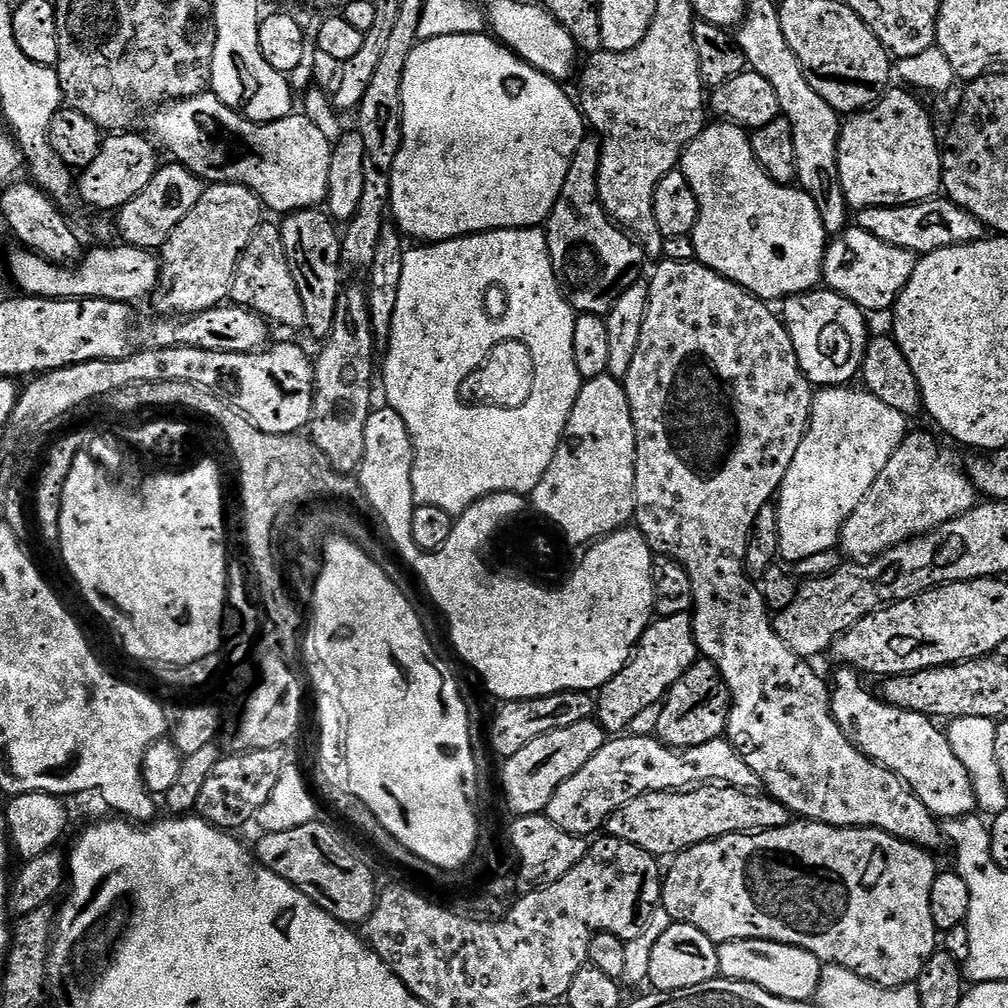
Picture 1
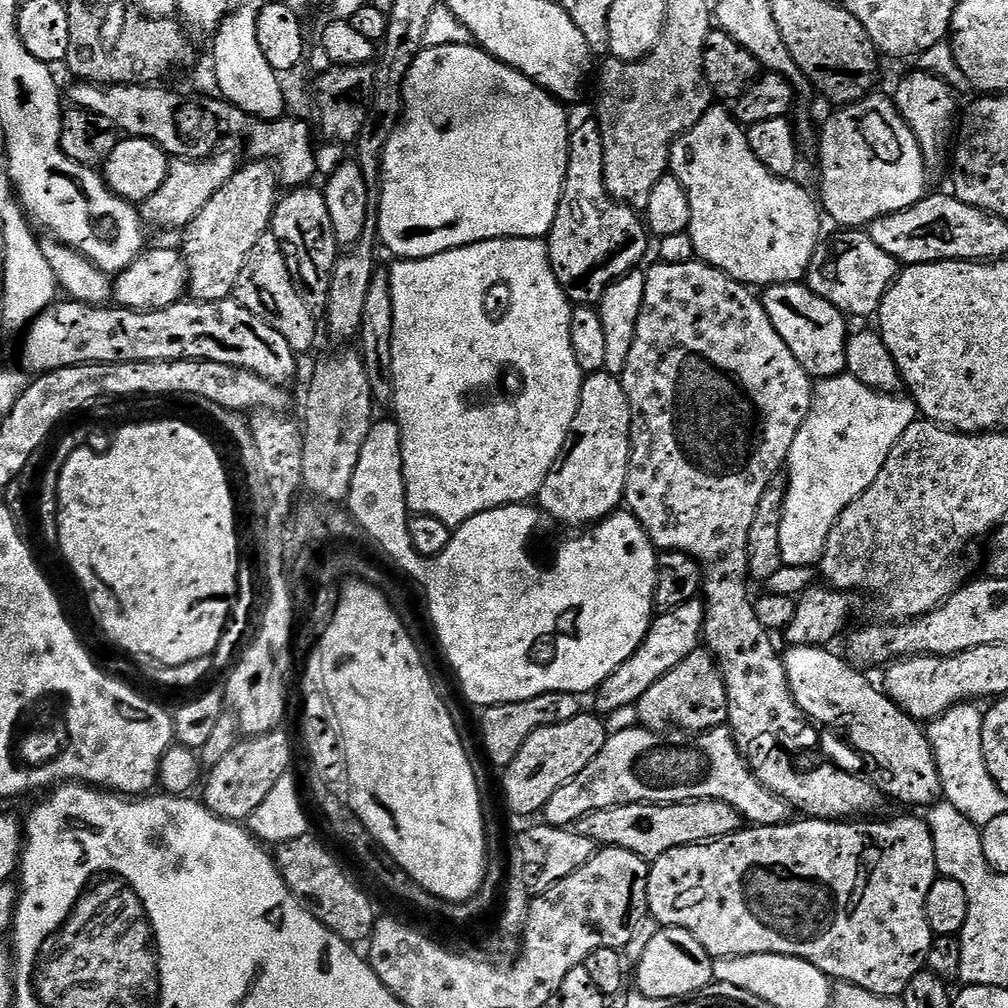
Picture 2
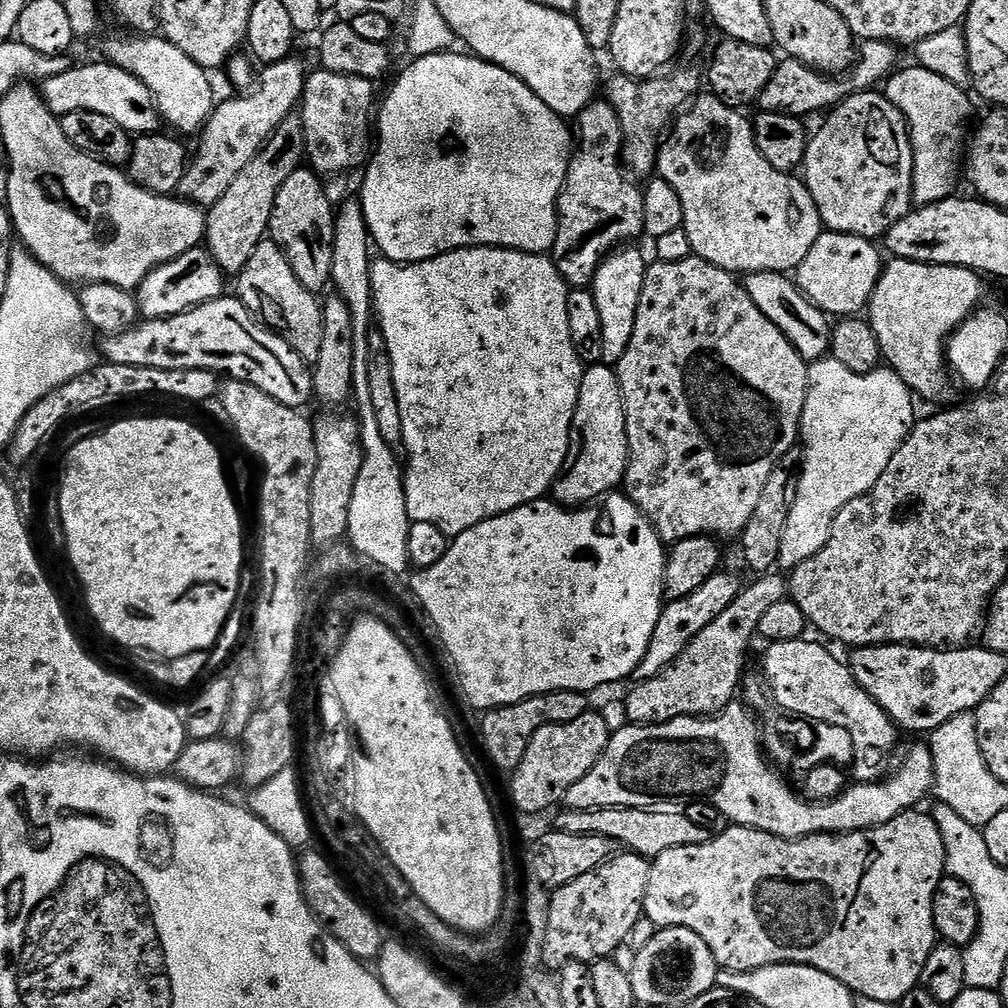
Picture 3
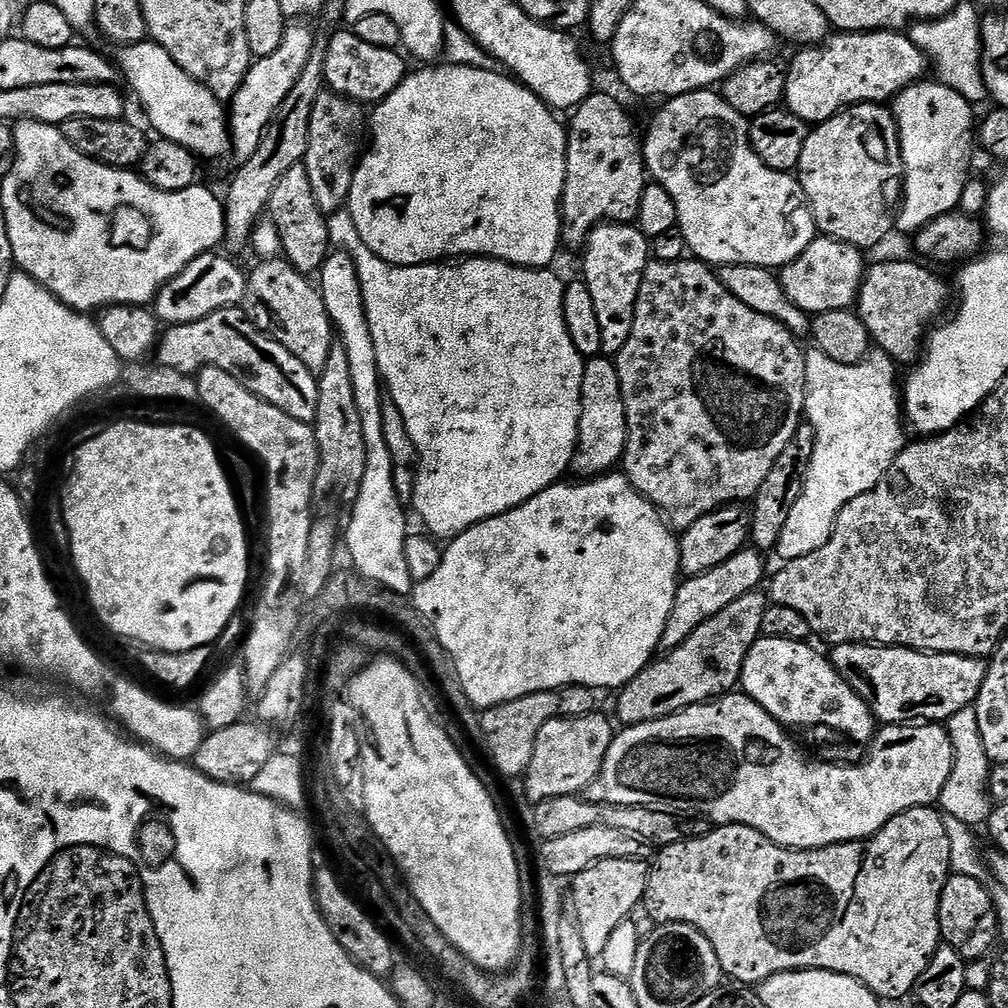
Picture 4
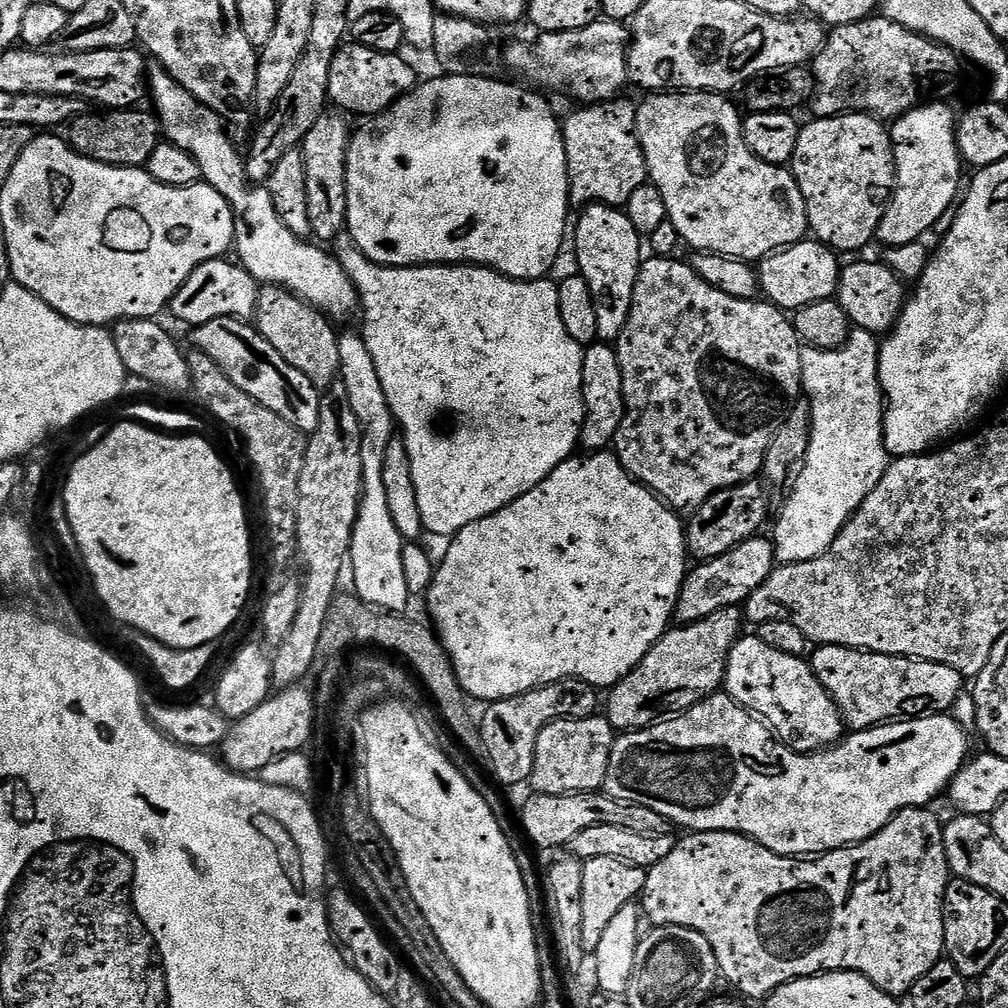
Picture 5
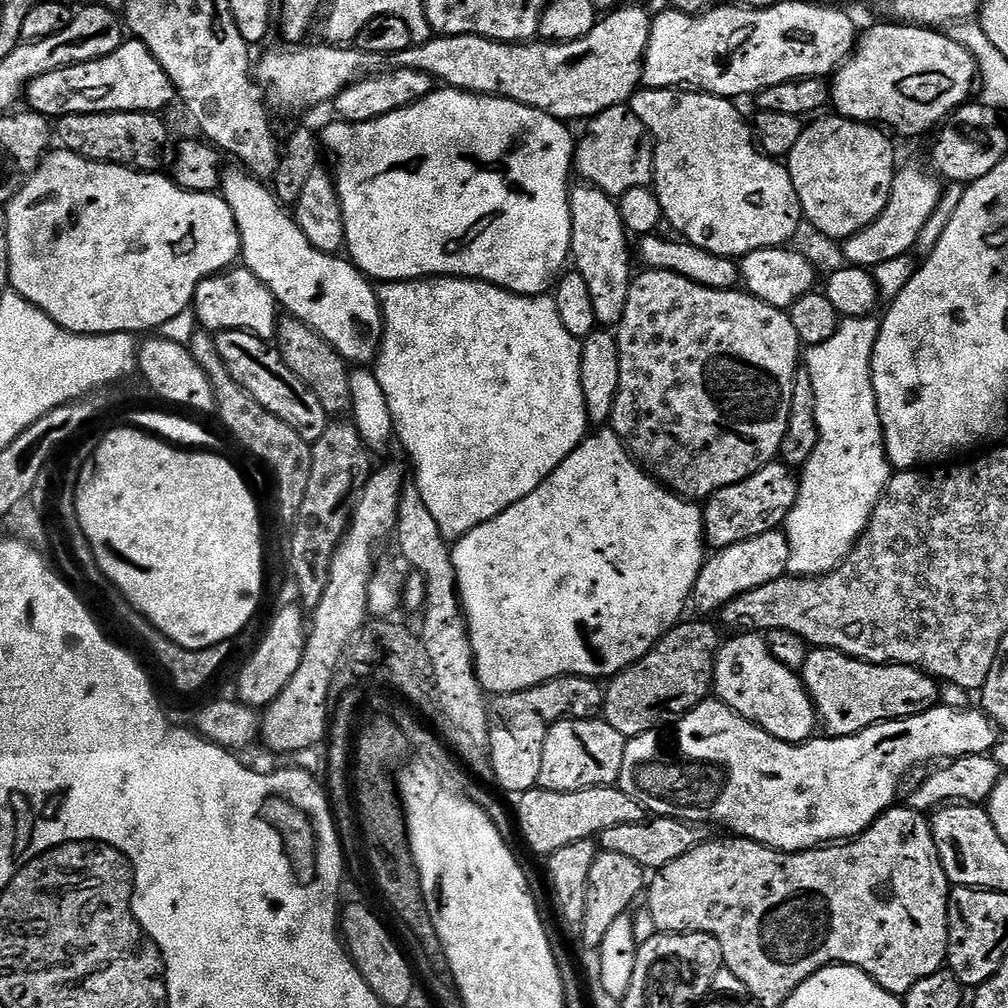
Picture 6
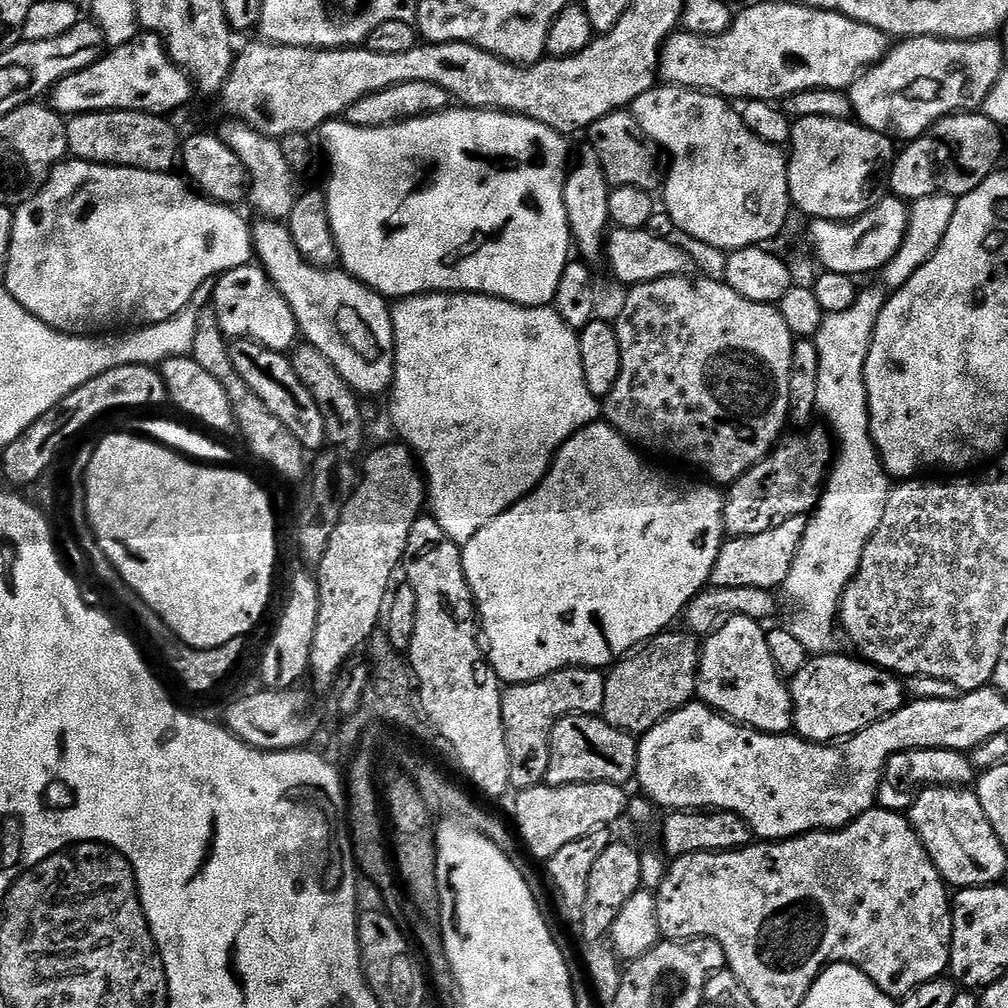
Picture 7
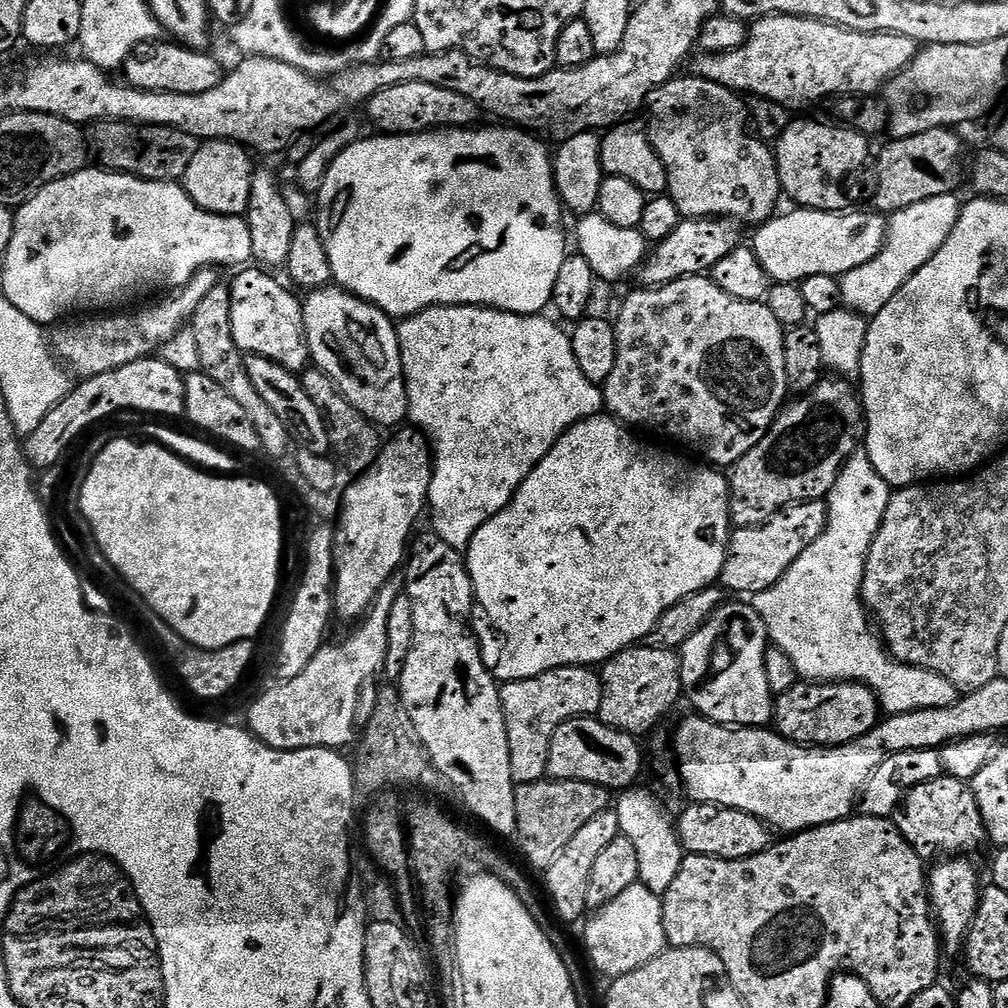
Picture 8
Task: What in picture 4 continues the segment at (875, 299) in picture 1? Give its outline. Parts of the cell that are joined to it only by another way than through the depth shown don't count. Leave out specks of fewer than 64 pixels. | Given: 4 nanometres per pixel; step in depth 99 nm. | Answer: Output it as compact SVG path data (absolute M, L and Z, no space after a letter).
M817 238L794 258L785 268L779 269L780 285L786 290L786 298L798 306L798 310L817 316L830 310L851 309L860 294L866 263L861 249L831 238Z

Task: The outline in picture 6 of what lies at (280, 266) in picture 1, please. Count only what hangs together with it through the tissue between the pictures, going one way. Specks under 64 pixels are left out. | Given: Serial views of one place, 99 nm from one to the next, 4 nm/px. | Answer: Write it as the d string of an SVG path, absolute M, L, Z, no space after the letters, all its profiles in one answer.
M285 315L276 325L274 344L280 349L280 356L286 362L286 366L290 366L290 370L294 370L294 374L298 374L304 385L320 399L322 410L326 410L329 417L343 417L351 409L348 377L350 365L330 346L330 342L326 342L326 338L322 338L295 316Z

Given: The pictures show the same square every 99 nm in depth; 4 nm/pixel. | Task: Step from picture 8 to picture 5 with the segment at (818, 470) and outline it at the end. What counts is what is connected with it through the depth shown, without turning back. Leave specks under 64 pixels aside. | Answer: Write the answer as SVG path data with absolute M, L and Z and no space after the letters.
M756 478L714 493L710 499L702 502L696 512L687 517L686 539L689 553L700 562L725 556L743 540L750 540L761 531L760 527L768 516L768 504L770 505L769 489Z

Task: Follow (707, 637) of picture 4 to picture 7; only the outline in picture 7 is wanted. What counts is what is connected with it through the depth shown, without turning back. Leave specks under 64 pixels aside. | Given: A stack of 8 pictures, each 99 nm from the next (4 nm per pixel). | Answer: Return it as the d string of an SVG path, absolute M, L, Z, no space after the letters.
M676 631L661 632L635 654L616 661L607 669L602 718L619 732L646 733L671 712L677 712L679 708L693 703L702 644L691 632Z

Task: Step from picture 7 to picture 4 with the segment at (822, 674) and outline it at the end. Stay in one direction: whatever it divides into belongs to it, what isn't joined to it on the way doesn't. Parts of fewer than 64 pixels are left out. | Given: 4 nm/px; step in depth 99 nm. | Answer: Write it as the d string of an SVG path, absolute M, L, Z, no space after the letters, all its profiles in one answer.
M837 644L831 649L830 663L836 673L868 704L872 715L881 725L946 722L958 710L971 708L982 690L987 663L975 656L918 652L915 648L894 648L874 644Z

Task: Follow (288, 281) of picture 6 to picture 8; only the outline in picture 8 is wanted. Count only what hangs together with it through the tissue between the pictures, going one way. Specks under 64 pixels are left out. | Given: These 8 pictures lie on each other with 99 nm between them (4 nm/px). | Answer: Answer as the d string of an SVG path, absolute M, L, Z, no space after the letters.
M339 286L318 288L303 297L304 337L308 339L308 355L311 363L320 368L336 383L338 390L373 424L384 430L392 430L405 423L408 414L408 399L404 385L400 343L396 337L393 317L386 315L378 306L345 292Z

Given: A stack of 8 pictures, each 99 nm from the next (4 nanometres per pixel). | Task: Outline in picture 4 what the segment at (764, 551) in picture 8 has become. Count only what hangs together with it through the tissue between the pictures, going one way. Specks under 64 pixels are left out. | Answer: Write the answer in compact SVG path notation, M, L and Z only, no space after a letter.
M741 550L738 554L726 558L722 566L714 566L714 570L706 570L697 576L687 577L677 587L676 601L664 627L663 647L665 649L677 648L691 632L698 630L698 626L702 626L702 622L714 618L718 610L742 598L742 594L757 591L761 587L760 579L764 576L763 559L765 560L765 557L759 551Z

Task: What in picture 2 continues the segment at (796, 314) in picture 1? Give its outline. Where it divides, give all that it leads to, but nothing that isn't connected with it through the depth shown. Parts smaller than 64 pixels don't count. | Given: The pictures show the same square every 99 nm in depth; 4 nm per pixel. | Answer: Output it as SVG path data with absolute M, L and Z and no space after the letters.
M807 283L769 284L763 289L762 303L774 330L782 334L782 342L790 346L790 354L813 378L841 375L846 369L846 346L850 335L849 321L826 298L814 294Z

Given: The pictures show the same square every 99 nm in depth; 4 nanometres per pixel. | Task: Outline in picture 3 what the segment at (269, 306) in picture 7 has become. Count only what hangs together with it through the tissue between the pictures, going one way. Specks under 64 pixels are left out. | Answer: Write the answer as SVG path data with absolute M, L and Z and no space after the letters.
M203 247L192 248L186 254L165 264L159 264L135 289L134 295L140 315L146 320L165 320L168 316L182 314L199 304L218 300L225 295L226 274L214 262L214 258Z

